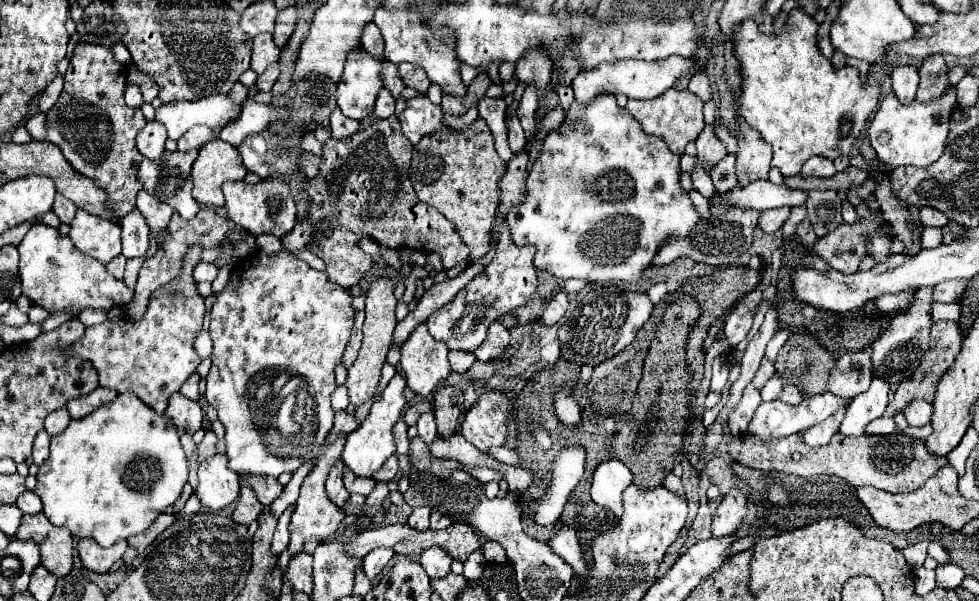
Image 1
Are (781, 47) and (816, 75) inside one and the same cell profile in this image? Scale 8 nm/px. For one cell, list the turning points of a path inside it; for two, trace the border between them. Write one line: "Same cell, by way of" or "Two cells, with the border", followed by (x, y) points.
Same cell, by way of (799, 65)

